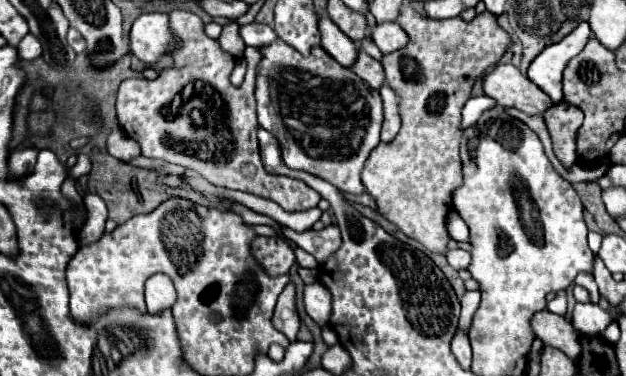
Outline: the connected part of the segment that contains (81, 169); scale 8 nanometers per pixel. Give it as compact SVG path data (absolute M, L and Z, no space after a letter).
M78 155L78 163L70 169L70 175L72 175L74 179L78 179L78 177L88 175L88 173L90 173L90 159L88 159L86 155Z

